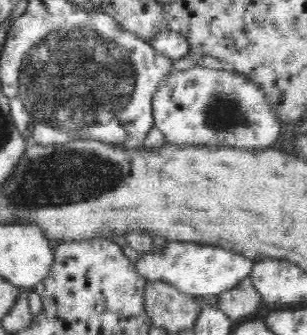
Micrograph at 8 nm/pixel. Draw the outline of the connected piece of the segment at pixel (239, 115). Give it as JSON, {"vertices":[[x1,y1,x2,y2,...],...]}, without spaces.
{"vertices":[[192,66,186,70,174,70,160,82,152,103,155,126,164,134,166,142,177,146,202,146,209,148,237,148,263,150,273,147,284,128,282,119,275,114,275,105,268,101,262,88,239,72,230,69,206,69]]}

